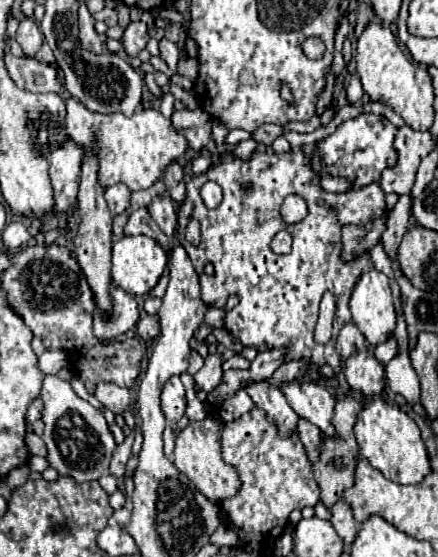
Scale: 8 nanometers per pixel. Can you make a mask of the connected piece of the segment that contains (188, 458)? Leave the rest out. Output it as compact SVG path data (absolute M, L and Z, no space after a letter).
M219 415L207 417L203 421L189 421L187 427L175 431L175 467L179 473L187 475L189 481L211 501L225 501L235 495L239 489L239 477L235 467L227 465L221 459L221 445L219 445Z

